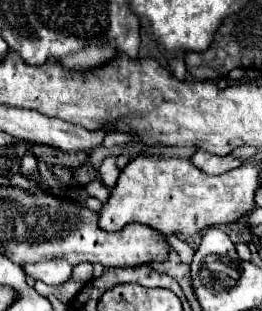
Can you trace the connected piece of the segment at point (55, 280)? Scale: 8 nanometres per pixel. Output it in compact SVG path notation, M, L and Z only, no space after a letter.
M51 259L51 261L39 261L39 263L23 265L23 271L29 277L33 277L37 281L43 281L47 285L61 285L71 277L73 267L67 261Z

